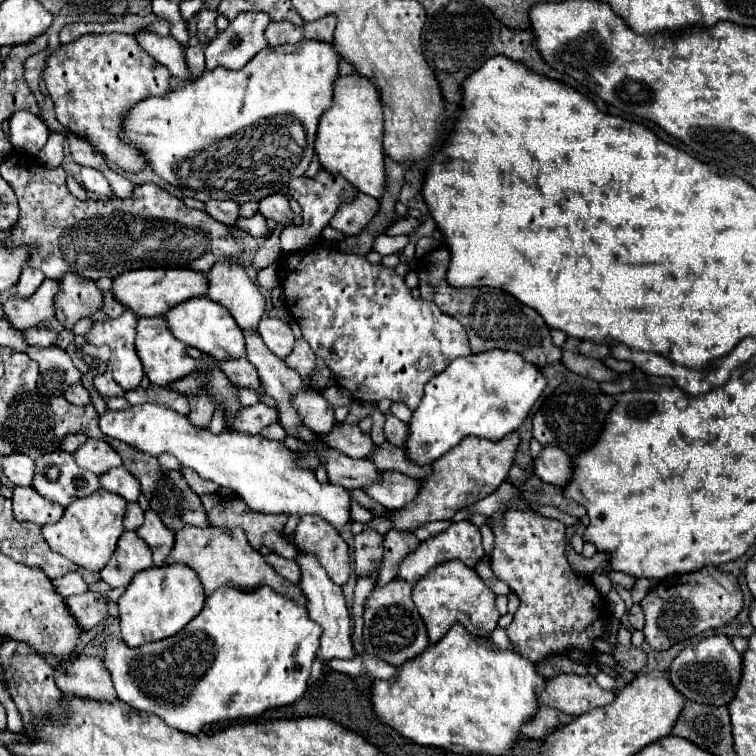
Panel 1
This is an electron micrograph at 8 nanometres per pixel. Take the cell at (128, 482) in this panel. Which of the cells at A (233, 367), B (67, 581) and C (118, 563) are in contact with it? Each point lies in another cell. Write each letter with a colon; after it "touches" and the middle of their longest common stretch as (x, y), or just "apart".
A: apart
B: apart
C: apart

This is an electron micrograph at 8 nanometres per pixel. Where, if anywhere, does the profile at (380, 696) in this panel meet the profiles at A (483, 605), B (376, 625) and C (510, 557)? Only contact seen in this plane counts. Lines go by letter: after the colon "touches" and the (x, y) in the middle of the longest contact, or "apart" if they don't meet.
A: touches (464, 628)
B: touches (414, 657)
C: touches (523, 656)

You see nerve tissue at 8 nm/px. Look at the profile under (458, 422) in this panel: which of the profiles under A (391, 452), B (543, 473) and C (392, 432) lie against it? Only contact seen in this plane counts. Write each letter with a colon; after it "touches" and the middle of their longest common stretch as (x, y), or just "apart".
A: touches (410, 459)
B: apart
C: touches (407, 435)

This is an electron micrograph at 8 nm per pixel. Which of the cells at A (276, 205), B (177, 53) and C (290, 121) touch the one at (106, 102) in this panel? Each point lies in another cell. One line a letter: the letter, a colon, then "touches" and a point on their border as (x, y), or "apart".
A: apart
B: touches (153, 57)
C: touches (122, 121)

